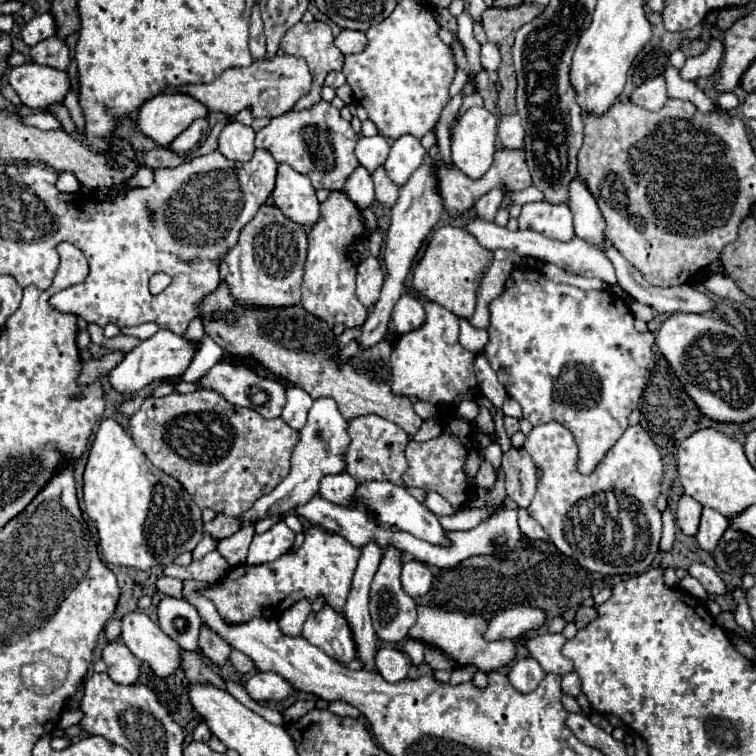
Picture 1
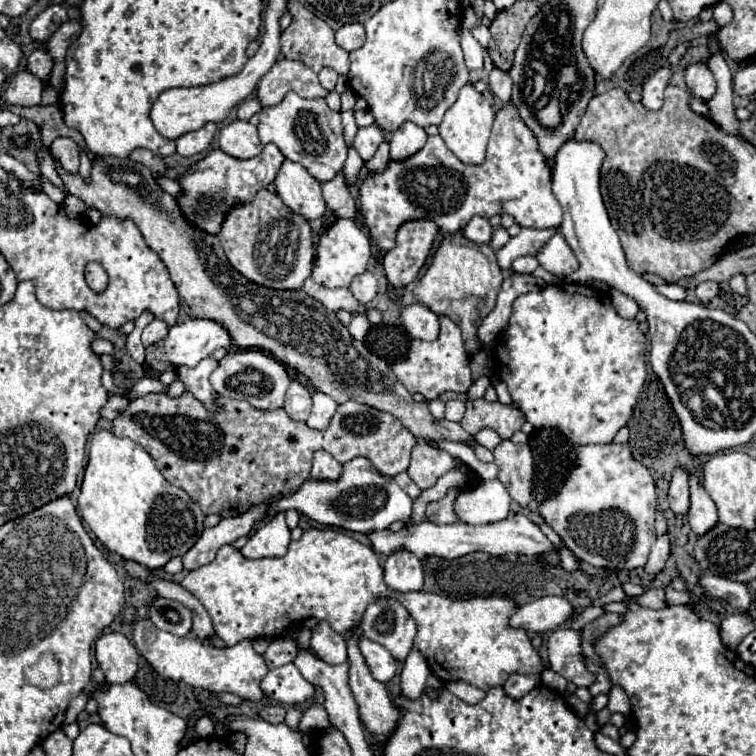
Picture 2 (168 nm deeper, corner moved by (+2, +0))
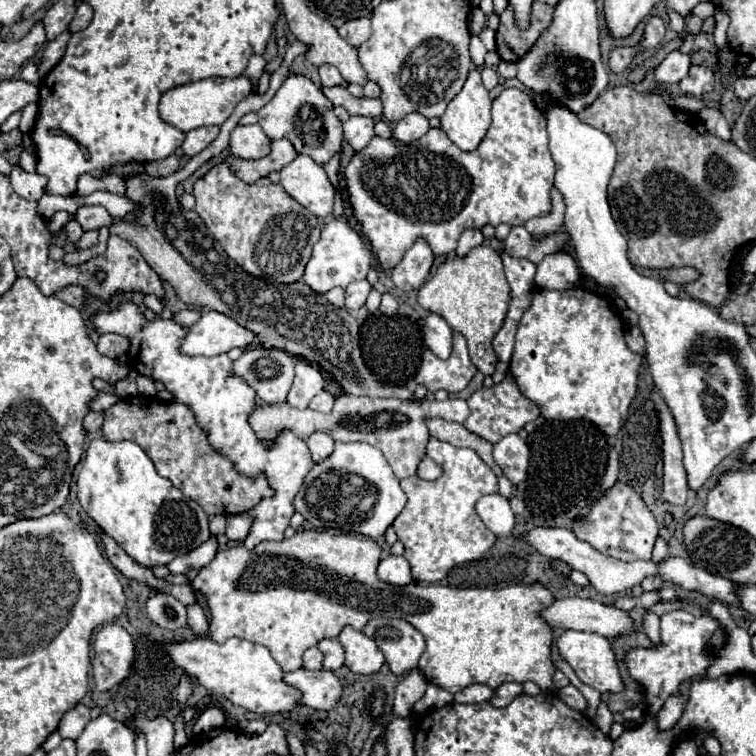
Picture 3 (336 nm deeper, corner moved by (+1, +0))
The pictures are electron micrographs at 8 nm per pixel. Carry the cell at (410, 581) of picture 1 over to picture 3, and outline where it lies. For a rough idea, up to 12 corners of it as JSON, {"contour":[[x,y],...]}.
{"contour":[[389,555],[377,575],[391,585],[413,581],[409,561]]}

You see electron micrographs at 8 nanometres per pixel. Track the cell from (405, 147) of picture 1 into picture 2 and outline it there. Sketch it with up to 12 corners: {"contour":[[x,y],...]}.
{"contour":[[406,121],[392,133],[390,159],[414,155],[428,135]]}

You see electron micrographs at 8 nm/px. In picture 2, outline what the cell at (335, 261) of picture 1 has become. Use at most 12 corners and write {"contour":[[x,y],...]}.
{"contour":[[306,279],[304,291],[328,311],[354,313],[358,301],[350,289],[326,289]]}

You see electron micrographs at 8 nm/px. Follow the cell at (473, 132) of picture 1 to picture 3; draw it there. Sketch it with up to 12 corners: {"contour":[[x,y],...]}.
{"contour":[[479,71],[447,105],[441,129],[475,151],[491,125],[491,97]]}

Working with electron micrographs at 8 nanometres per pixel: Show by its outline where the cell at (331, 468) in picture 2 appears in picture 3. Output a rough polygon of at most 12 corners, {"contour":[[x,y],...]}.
{"contour":[[321,431],[307,439],[315,463],[333,453],[333,439]]}

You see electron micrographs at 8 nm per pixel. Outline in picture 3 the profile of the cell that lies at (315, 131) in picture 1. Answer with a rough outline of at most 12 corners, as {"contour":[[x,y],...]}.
{"contour":[[289,75],[257,113],[269,139],[325,165],[341,151],[331,101]]}

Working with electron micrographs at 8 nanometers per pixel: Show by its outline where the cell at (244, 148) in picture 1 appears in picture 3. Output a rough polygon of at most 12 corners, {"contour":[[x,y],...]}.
{"contour":[[237,125],[229,149],[241,159],[261,159],[271,139],[259,125]]}

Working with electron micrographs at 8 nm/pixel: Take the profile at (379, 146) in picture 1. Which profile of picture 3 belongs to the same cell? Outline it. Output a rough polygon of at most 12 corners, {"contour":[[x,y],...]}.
{"contour":[[349,117],[343,123],[345,141],[361,151],[375,137],[375,121]]}

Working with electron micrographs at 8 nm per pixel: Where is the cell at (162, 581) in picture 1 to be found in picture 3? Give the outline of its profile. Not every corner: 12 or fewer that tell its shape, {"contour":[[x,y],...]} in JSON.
{"contour":[[297,531],[191,581],[211,639],[297,671],[319,639],[401,617],[451,693],[553,691],[535,585],[377,577],[365,535]]}

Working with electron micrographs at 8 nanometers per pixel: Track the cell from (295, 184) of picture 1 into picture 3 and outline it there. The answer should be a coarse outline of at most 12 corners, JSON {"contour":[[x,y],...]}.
{"contour":[[309,155],[281,169],[281,185],[317,217],[333,213],[333,187]]}

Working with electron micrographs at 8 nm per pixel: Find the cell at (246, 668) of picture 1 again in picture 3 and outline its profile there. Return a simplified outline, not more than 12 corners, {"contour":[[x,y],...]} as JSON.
{"contour":[[199,605],[187,607],[189,627],[209,637],[209,623]]}

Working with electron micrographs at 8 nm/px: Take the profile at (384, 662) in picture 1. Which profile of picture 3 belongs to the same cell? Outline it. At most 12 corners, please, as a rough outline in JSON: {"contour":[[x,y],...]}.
{"contour":[[345,627],[339,641],[345,665],[371,675],[385,665],[385,655],[363,631]]}

